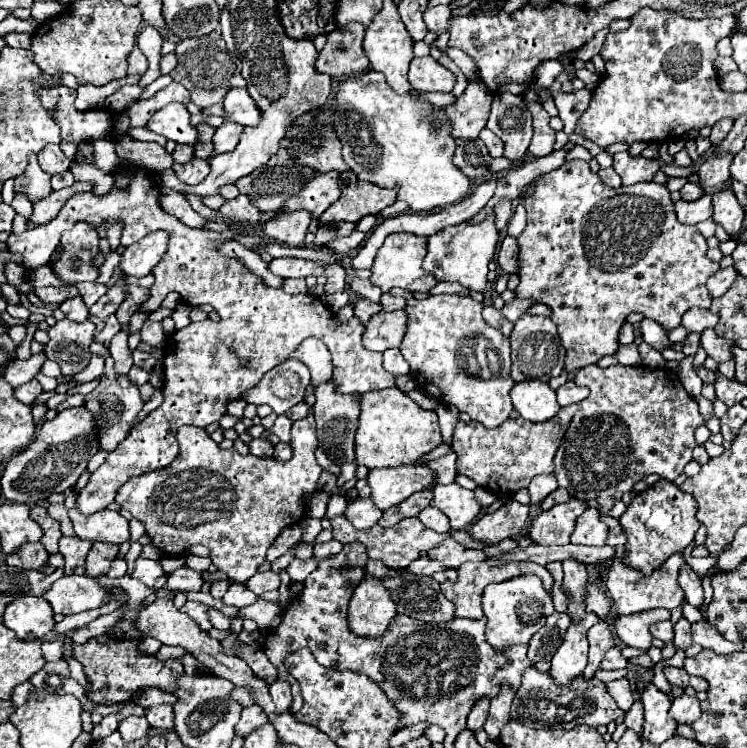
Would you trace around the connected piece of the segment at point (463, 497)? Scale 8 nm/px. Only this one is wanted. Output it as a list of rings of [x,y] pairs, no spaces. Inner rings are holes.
[[[437,484],[433,486],[433,494],[435,498],[431,500],[431,506],[445,512],[451,528],[455,530],[467,528],[481,512],[481,504],[475,500],[475,494],[461,488],[459,484]]]

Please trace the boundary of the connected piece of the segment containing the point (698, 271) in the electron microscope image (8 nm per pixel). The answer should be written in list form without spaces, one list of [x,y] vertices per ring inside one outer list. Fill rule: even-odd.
[[[569,160],[557,172],[537,178],[535,192],[523,200],[523,206],[527,210],[527,228],[517,238],[521,284],[515,294],[543,302],[553,310],[551,318],[567,350],[567,374],[615,354],[619,348],[619,330],[631,312],[641,312],[669,332],[681,324],[681,316],[689,308],[711,306],[705,282],[719,270],[719,264],[705,256],[707,242],[695,226],[677,224],[675,206],[663,184],[645,182],[613,190],[589,170],[587,162]]]

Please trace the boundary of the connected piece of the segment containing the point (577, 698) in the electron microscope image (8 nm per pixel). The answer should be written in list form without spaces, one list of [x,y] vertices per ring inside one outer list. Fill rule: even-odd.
[[[533,666],[525,670],[523,682],[511,704],[511,720],[517,720],[523,726],[535,728],[535,730],[541,730],[541,728],[571,730],[581,724],[599,726],[599,724],[609,724],[619,716],[623,716],[623,710],[617,708],[615,700],[607,692],[605,682],[599,682],[597,678],[585,680],[583,676],[579,676],[571,682],[571,686],[559,686],[553,682],[549,674],[537,672]]]

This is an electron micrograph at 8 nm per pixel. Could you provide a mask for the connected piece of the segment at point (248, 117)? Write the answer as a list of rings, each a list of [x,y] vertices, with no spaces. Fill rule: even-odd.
[[[229,88],[223,98],[223,110],[223,118],[227,122],[235,120],[241,126],[253,126],[257,124],[257,120],[261,120],[261,112],[257,112],[257,106],[253,104],[245,88]]]

